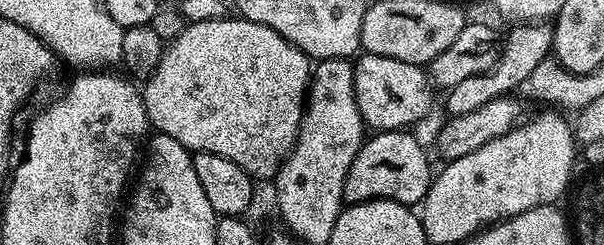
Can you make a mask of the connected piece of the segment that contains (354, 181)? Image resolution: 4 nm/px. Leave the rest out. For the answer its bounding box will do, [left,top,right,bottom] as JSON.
[342,130,432,206]

